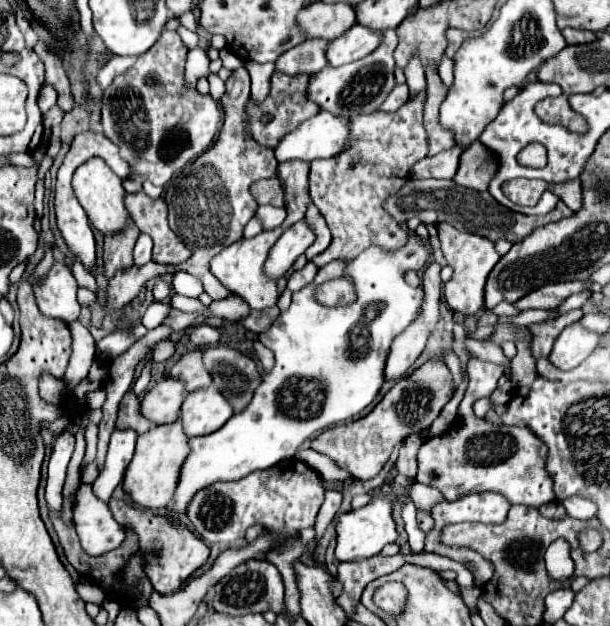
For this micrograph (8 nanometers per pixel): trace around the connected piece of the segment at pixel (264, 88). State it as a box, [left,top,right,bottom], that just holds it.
[246,62,276,104]

